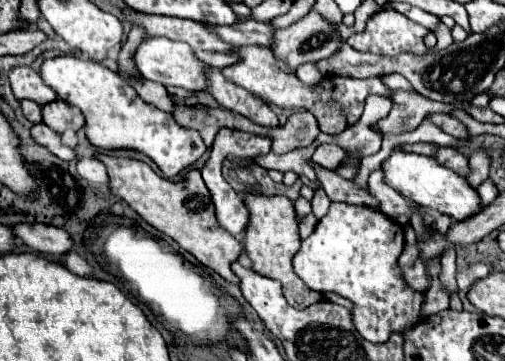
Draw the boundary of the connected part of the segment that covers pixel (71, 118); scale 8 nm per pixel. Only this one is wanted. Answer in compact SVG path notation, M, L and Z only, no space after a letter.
M56 99L42 107L42 121L56 133L62 133L66 129L78 131L84 125L84 115L78 111L78 107L72 107L66 101Z

